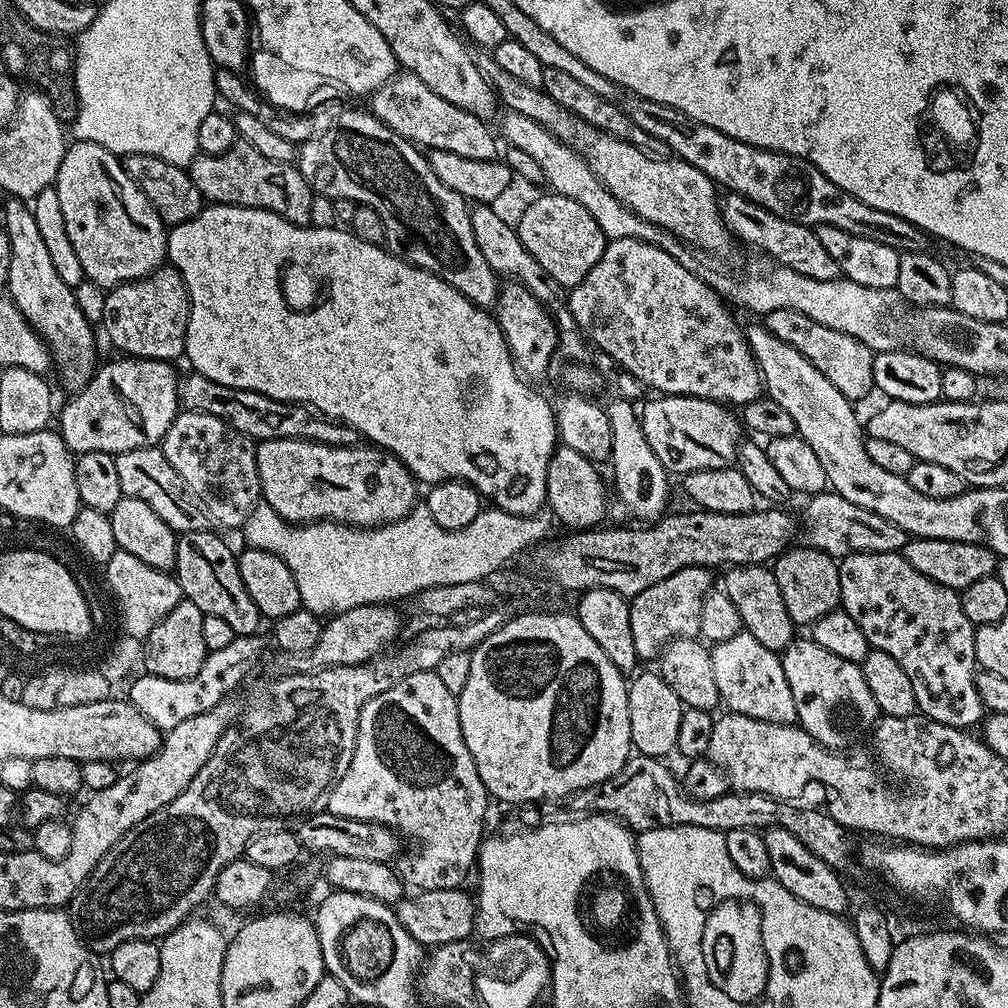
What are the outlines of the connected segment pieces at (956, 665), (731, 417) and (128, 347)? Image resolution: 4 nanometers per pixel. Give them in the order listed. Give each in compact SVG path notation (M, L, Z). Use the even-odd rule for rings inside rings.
M851 552L839 561L839 607L862 629L872 648L890 654L898 666L906 670L914 686L914 698L919 715L951 728L972 730L985 719L986 709L976 685L976 651L974 638L977 625L966 618L957 589L947 588L926 574L918 574L900 552Z
M657 395L656 400L649 402L645 408L639 409L640 425L646 434L646 442L650 442L650 450L667 468L669 473L687 474L694 470L718 470L719 468L731 468L736 464L736 453L740 451L742 443L742 420L736 416L731 407L717 404L715 400L703 400L697 396L669 396Z
M171 266L155 268L148 276L119 284L117 288L107 289L106 314L102 325L108 331L112 344L121 348L121 353L146 360L167 360L176 362L184 356L184 339L188 329L188 291L182 274Z

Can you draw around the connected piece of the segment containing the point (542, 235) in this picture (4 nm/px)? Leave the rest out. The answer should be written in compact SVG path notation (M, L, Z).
M549 191L547 195L530 201L525 206L520 221L515 221L514 227L518 238L522 238L522 246L526 246L526 250L530 250L530 254L534 254L534 258L538 258L538 262L544 267L546 274L550 274L550 278L557 280L565 290L571 290L578 282L582 282L582 278L586 278L586 274L590 274L590 270L594 270L598 258L602 258L609 239L604 236L601 226L598 226L582 203L576 202L574 198L560 196L554 191Z

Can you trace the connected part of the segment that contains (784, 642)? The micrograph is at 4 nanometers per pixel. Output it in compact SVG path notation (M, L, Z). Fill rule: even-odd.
M733 565L725 572L727 574L722 590L734 606L738 607L738 614L742 617L745 631L754 634L754 638L771 652L778 654L784 651L795 639L796 625L782 600L775 571L767 565Z

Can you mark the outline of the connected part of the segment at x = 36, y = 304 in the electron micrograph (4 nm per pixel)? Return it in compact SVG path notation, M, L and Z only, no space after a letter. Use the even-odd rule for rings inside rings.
M15 198L5 199L4 224L2 231L10 242L10 282L6 289L17 310L29 320L32 329L38 333L52 353L55 371L60 371L60 384L65 393L75 394L90 382L96 372L96 336L94 326L78 310L76 293L54 270L54 262L38 234L31 207L25 201Z

